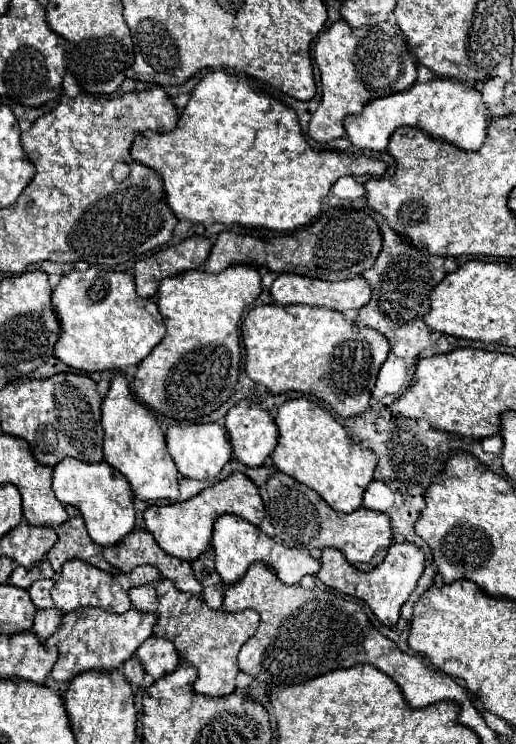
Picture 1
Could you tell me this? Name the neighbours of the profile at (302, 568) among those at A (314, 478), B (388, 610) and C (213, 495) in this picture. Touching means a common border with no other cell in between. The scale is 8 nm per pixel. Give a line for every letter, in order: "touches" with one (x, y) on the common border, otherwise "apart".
A: apart
B: touches (320, 567)
C: touches (231, 514)

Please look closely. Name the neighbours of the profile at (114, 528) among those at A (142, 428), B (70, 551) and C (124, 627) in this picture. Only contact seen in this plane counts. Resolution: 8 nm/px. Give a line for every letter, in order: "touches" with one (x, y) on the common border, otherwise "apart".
A: touches (122, 474)
B: touches (85, 524)
C: apart

